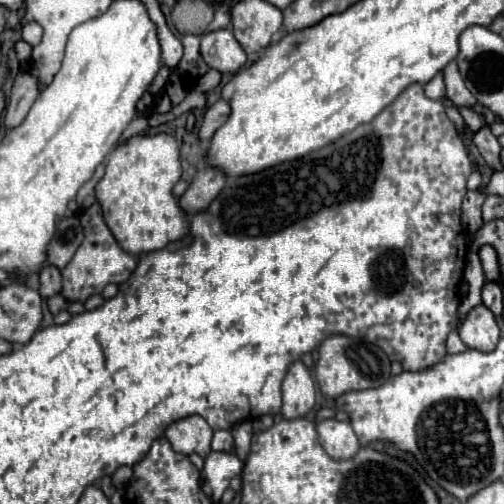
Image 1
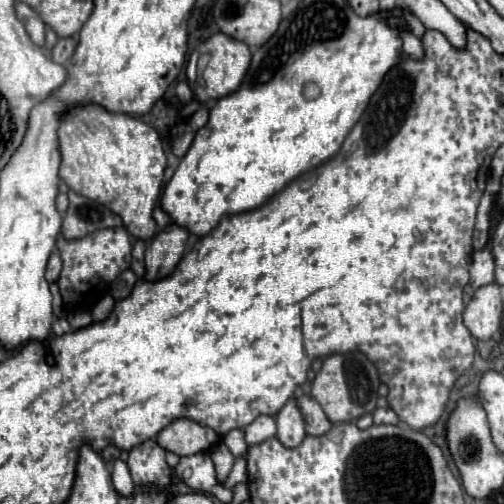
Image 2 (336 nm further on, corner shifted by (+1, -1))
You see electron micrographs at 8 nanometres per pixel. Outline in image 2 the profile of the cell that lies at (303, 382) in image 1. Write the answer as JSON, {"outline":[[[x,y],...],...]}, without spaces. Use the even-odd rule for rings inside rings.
{"outline":[[[290,400],[278,414],[276,414],[276,424],[278,424],[278,440],[286,446],[286,448],[296,448],[306,432],[304,432],[304,420],[302,414],[298,410],[296,400]]]}

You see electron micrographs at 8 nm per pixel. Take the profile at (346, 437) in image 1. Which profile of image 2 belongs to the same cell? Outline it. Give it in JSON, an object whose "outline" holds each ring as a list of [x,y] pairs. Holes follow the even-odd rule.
{"outline":[[[298,394],[296,396],[298,408],[304,416],[304,424],[306,424],[306,434],[310,436],[322,436],[332,428],[332,422],[326,418],[324,410],[318,406],[318,402],[312,396],[306,394]]]}

